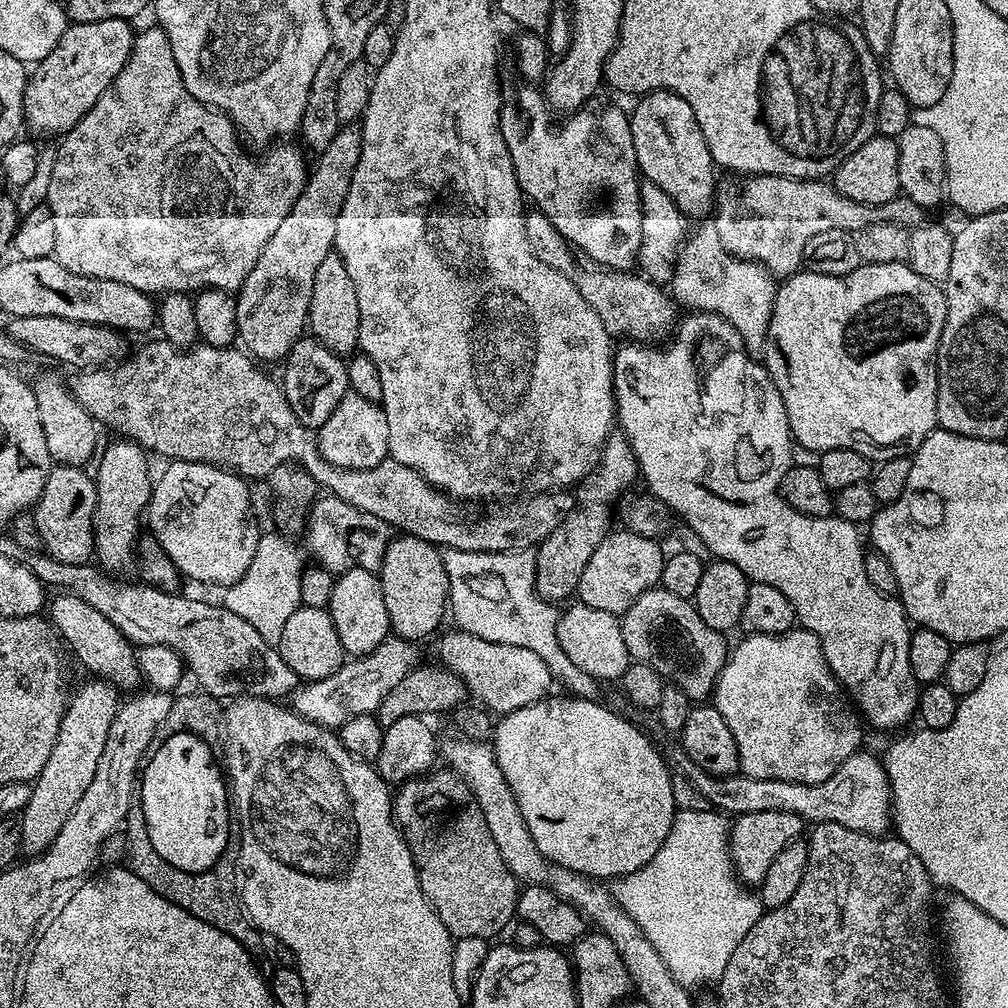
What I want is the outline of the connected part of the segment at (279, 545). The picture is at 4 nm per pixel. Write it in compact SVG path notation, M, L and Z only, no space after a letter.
M261 535L258 550L254 550L254 559L250 562L246 574L242 574L238 582L223 589L222 603L231 612L238 614L238 618L250 622L250 626L254 626L254 630L258 630L262 638L278 642L282 638L282 629L286 627L290 614L302 607L301 571L300 556L290 541L283 540L280 536Z

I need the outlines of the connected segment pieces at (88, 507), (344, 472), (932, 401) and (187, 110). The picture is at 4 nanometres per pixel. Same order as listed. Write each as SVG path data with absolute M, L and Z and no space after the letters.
M68 464L53 467L46 478L46 486L34 505L34 519L38 534L42 534L43 551L52 559L63 564L86 564L93 559L96 546L96 482L91 475L84 473L83 467L72 468Z
M156 338L136 356L136 361L125 372L104 372L108 370L80 370L70 380L74 398L92 415L97 425L113 428L116 434L135 440L149 453L157 452L168 456L169 461L189 460L199 464L214 464L226 468L237 476L271 477L279 468L292 465L304 468L310 478L325 493L337 496L340 500L353 504L374 518L382 518L389 528L401 533L422 538L440 548L452 548L463 552L507 552L528 550L543 543L568 515L562 507L557 493L533 493L520 505L496 512L489 520L482 518L462 518L462 512L447 493L433 487L416 470L394 459L378 462L369 468L340 468L322 458L320 446L313 429L298 422L298 414L290 410L286 394L279 379L271 380L247 351L239 347L217 349L209 344L193 347L191 350L175 348L171 342Z
M861 263L860 267L845 276L827 276L801 270L796 275L787 277L776 289L776 301L772 307L772 317L768 327L768 342L762 349L762 363L768 369L774 386L778 386L778 394L782 394L793 441L801 448L808 448L818 453L831 448L858 450L858 454L868 457L873 462L883 462L895 456L908 456L915 452L937 427L936 352L940 348L942 330L947 317L948 307L944 301L943 287L935 280L922 278L922 274L909 268L907 263Z
M159 26L151 27L133 39L132 52L123 70L104 91L102 98L94 102L90 111L70 131L63 133L59 141L61 144L56 148L54 174L50 174L50 190L46 201L49 210L54 214L54 259L66 266L66 270L74 270L74 274L82 274L86 278L106 278L110 282L126 282L126 286L134 286L134 290L142 290L149 294L195 294L206 288L220 288L224 292L235 293L246 282L250 270L254 270L258 258L262 258L266 242L270 242L271 236L278 231L278 226L290 214L294 202L298 202L298 194L302 194L304 185L308 183L310 164L309 161L304 161L305 153L299 147L296 149L294 145L288 144L292 142L273 143L265 151L269 152L261 158L260 164L256 160L251 160L240 149L241 137L232 120L223 112L196 100L187 92L182 82L182 74L174 60L174 50L166 34Z

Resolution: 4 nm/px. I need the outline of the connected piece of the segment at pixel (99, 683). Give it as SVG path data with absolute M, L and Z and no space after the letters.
M92 678L89 681L89 684L82 685L73 698L71 695L67 701L54 750L50 758L46 758L46 766L42 766L42 770L36 775L30 802L26 802L19 817L25 853L45 852L54 842L54 838L58 838L58 830L62 830L74 806L78 806L78 798L86 794L86 786L90 786L94 770L98 770L102 750L106 750L106 738L121 706L122 696L104 680Z

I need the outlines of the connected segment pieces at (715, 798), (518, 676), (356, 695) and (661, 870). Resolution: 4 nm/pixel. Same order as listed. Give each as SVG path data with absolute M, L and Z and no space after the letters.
M676 746L673 750L670 764L709 800L707 803L713 809L731 814L733 817L762 814L762 810L774 810L786 814L798 814L801 820L811 822L813 825L837 824L871 836L885 835L894 820L892 787L884 769L883 759L868 750L858 750L850 758L846 758L846 762L838 766L835 774L826 778L826 782L817 784L803 784L778 778L754 778L743 774L726 777L711 776L707 770L698 767L680 746Z
M451 631L443 633L444 645L440 648L439 663L455 674L489 712L507 714L549 695L548 687L554 684L552 671L538 654L534 654L534 650L526 650L526 646L486 642L486 638L478 638L469 632Z
M390 634L370 655L349 659L334 674L298 688L291 697L291 707L304 719L331 728L339 728L350 718L373 715L386 695L421 663L416 648L415 643Z
M681 807L666 842L650 863L639 872L613 879L610 884L610 891L618 906L622 906L622 910L634 918L642 934L650 938L650 946L654 946L662 962L666 962L670 974L674 974L676 981L689 990L696 990L699 984L708 984L711 980L712 983L719 981L730 954L734 954L734 950L766 911L759 895L745 887L732 867L732 850L728 847L729 817L704 808Z

